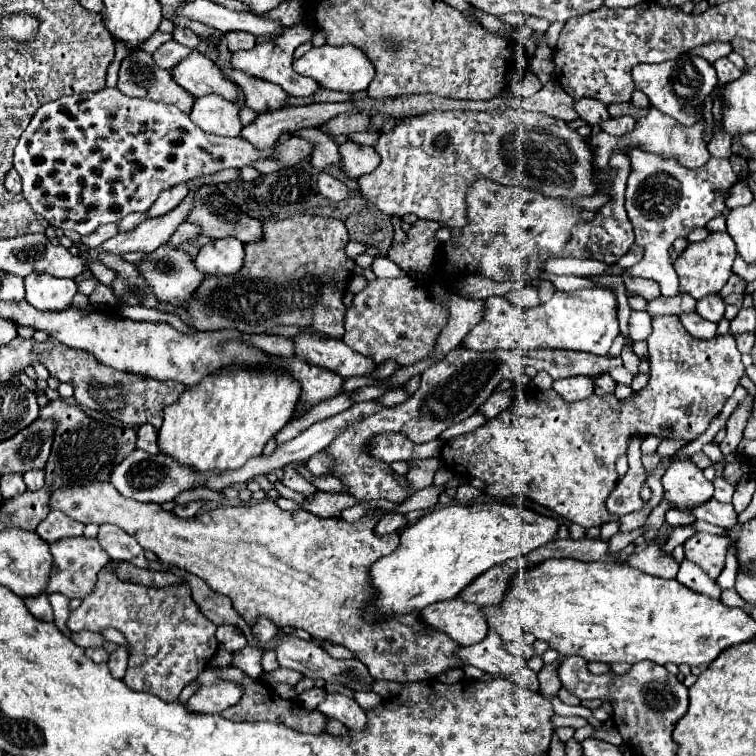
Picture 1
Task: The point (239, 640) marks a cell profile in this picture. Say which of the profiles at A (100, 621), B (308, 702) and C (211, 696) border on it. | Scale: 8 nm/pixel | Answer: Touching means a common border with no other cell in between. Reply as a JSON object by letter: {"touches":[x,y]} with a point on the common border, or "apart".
{"A":{"touches":[216,638]},"B":"apart","C":"apart"}

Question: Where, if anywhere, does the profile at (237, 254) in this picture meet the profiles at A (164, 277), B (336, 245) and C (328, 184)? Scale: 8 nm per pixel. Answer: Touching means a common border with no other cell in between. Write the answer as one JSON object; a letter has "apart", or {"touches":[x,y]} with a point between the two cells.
{"A":{"touches":[197,268]},"B":{"touches":[233,273]},"C":"apart"}

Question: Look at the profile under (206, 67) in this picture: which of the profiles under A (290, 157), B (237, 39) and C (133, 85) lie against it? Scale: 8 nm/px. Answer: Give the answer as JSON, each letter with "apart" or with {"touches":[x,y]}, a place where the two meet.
{"A":"apart","B":"apart","C":{"touches":[180,86]}}

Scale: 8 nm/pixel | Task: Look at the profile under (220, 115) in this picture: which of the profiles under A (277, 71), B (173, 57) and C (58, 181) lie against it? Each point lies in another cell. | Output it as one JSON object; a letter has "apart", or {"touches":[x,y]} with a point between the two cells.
{"A":"apart","B":"apart","C":{"touches":[207,131]}}

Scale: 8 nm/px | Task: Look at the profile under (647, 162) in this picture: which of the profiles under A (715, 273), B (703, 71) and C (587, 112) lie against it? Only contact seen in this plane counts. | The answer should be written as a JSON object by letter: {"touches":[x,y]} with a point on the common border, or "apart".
{"A":{"touches":[676,275]},"B":"apart","C":"apart"}

